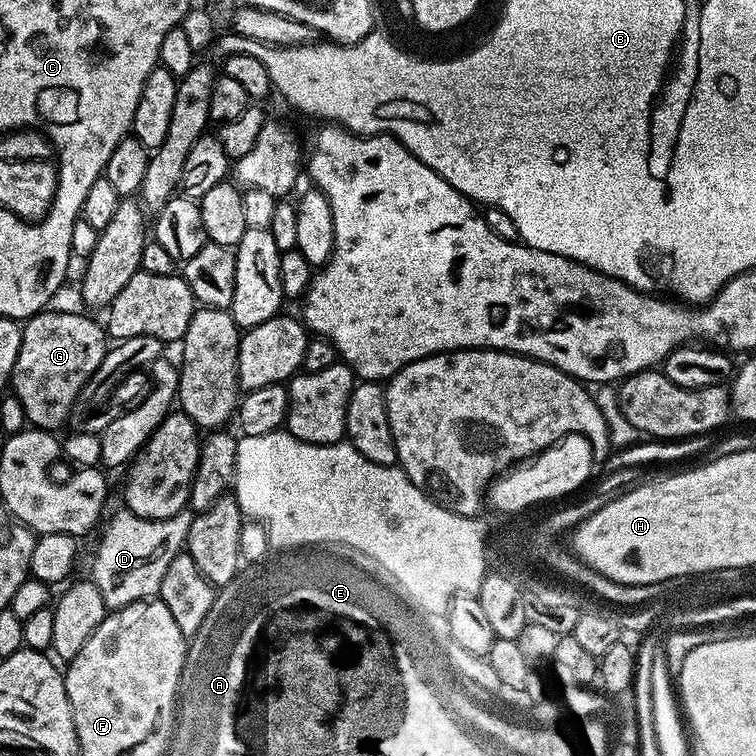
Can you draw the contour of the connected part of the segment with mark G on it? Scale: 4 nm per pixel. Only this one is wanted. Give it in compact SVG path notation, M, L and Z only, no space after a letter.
M45 310L31 316L22 324L22 346L18 346L18 362L14 362L14 370L10 381L10 392L22 402L22 410L26 414L28 424L45 430L56 430L56 427L68 420L72 415L72 407L79 398L86 382L102 366L102 358L110 347L109 337L105 329L100 328L88 316L80 312L52 312Z

